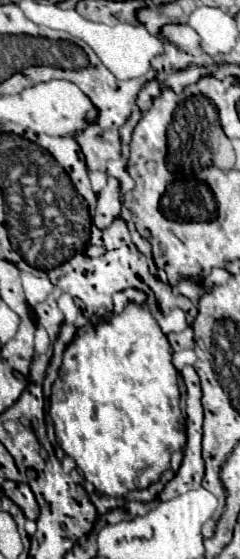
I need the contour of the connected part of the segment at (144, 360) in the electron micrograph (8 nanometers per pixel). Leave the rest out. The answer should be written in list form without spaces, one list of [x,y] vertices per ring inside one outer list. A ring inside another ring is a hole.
[[[128,302],[120,314],[110,314],[104,324],[76,336],[68,344],[58,378],[52,384],[50,416],[58,444],[74,458],[98,494],[124,496],[128,490],[148,488],[170,468],[170,456],[186,444],[186,426],[180,408],[178,372],[172,364],[172,348],[150,310],[142,304]]]

